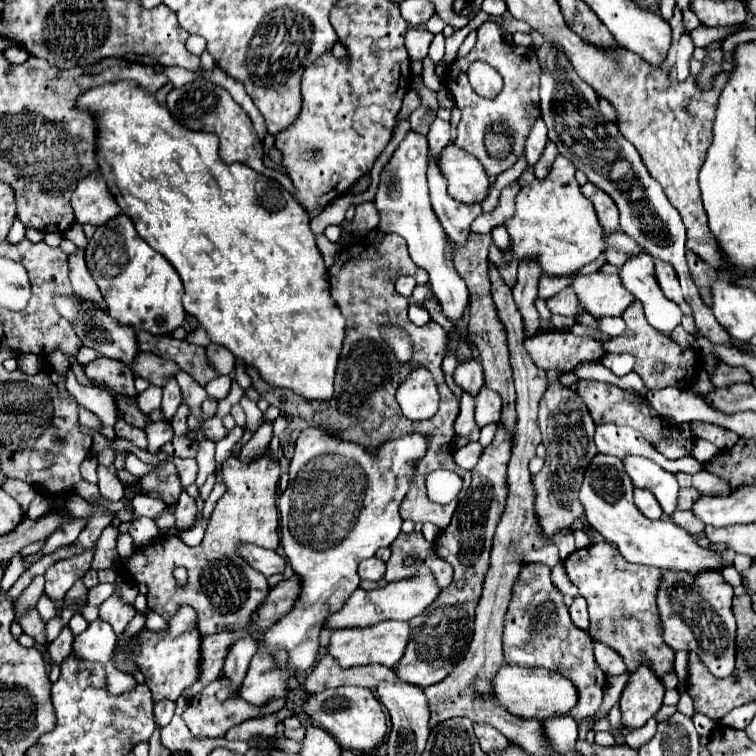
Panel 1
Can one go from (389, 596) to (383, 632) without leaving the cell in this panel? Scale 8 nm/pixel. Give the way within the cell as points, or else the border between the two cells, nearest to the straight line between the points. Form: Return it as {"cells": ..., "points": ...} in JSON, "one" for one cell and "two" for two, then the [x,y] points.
{"cells":"two","points":[[333,632],[342,629],[373,627],[375,624],[381,623],[385,620],[407,622]]}

